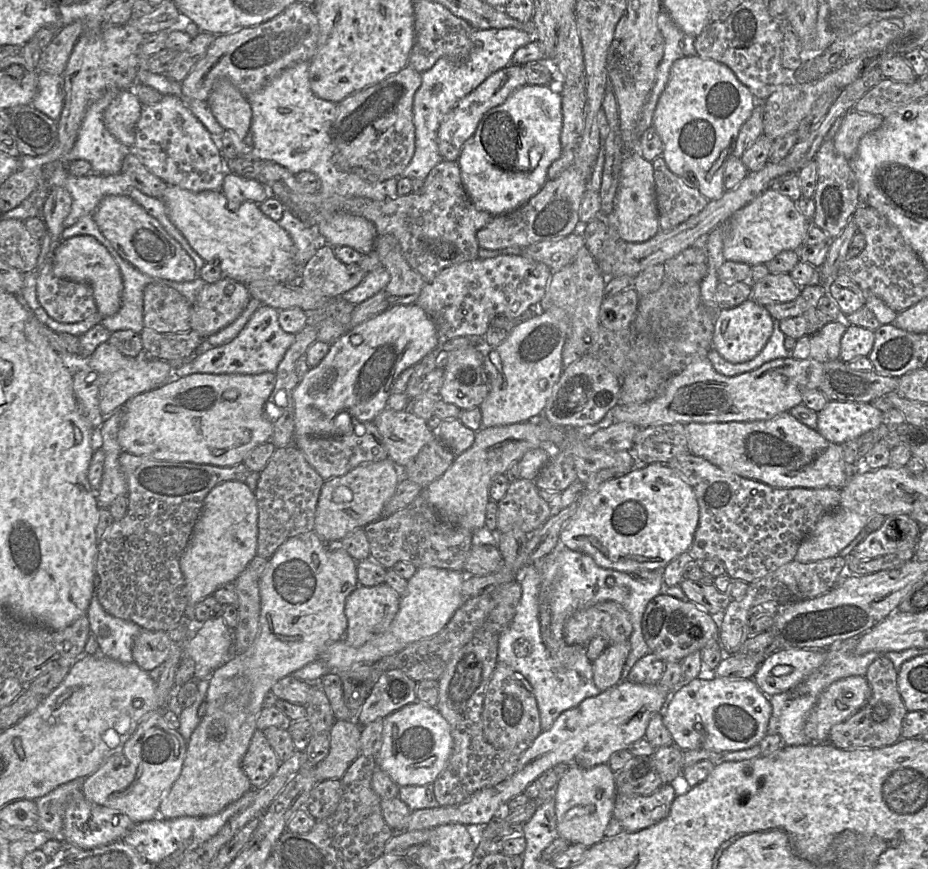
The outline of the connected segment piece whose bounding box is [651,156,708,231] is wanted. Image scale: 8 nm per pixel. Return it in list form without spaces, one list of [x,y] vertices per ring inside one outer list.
[[[662,156],[651,162],[654,169],[659,229],[669,231],[701,212],[708,200],[696,187],[687,185],[681,177],[671,172]]]

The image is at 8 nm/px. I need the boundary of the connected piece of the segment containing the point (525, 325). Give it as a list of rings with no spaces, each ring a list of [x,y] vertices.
[[[544,312],[517,323],[499,345],[483,347],[488,393],[479,405],[481,427],[515,424],[541,418],[553,388],[563,373],[563,348],[568,324]]]

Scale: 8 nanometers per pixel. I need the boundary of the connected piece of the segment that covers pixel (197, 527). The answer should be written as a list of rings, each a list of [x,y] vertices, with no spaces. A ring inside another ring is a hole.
[[[225,481],[216,485],[204,499],[200,515],[194,525],[192,535],[183,551],[179,563],[187,585],[188,602],[184,616],[195,621],[196,604],[207,596],[212,596],[221,585],[234,582],[257,555],[258,508],[255,494],[241,481]]]

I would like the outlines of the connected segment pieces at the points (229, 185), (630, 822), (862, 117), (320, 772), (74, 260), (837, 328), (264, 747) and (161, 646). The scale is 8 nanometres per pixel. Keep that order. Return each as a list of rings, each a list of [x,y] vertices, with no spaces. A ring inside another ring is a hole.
[[[232,173],[224,175],[221,192],[231,201],[250,201],[256,204],[271,196],[262,183]]]
[[[672,782],[647,796],[623,796],[616,792],[605,837],[637,832],[657,824],[667,817],[675,797],[685,791],[680,783]]]
[[[847,112],[837,119],[827,134],[834,134],[834,148],[844,158],[850,160],[856,153],[861,138],[878,129],[883,117],[870,113]]]
[[[336,720],[330,731],[330,751],[327,757],[315,766],[315,779],[341,779],[350,765],[360,755],[362,726],[356,720]]]
[[[77,235],[60,241],[53,252],[53,273],[59,278],[89,284],[97,312],[102,317],[114,315],[119,310],[123,291],[120,269],[108,250],[93,236]]]
[[[844,320],[831,321],[816,333],[801,337],[796,341],[792,357],[821,363],[839,359],[841,339],[848,325]]]
[[[256,730],[242,760],[242,769],[253,789],[266,784],[277,772],[280,761],[264,733]]]
[[[143,630],[132,646],[133,661],[144,671],[159,667],[169,656],[172,641],[165,631]]]

